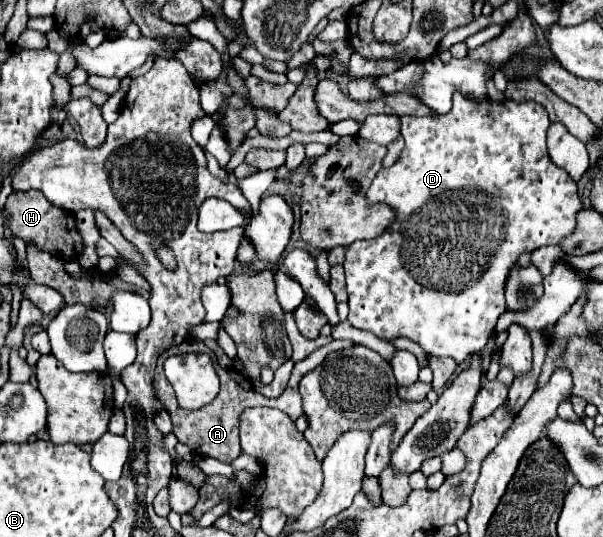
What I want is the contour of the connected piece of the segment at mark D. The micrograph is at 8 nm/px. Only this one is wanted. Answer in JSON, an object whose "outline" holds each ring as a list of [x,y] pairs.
{"outline":[[[461,92],[453,94],[453,108],[449,114],[429,114],[429,116],[401,116],[401,136],[405,138],[405,146],[391,168],[381,168],[371,182],[367,194],[367,204],[387,204],[395,212],[395,220],[385,228],[385,232],[373,240],[357,240],[345,252],[345,278],[347,278],[347,294],[349,294],[349,322],[359,330],[369,330],[381,340],[393,340],[397,336],[405,336],[413,342],[419,342],[427,354],[431,356],[451,356],[457,364],[461,364],[467,356],[479,352],[493,332],[497,318],[505,312],[505,282],[511,266],[519,260],[523,252],[535,252],[541,246],[559,244],[565,236],[575,230],[575,216],[583,210],[583,204],[577,196],[577,184],[557,168],[545,146],[545,134],[549,128],[547,110],[535,102],[513,102],[513,100],[491,100],[491,98],[467,98]]]}

